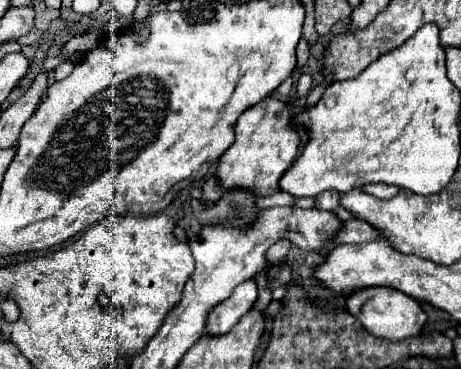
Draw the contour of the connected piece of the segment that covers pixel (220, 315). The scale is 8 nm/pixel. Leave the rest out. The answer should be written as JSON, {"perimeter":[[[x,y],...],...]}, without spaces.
{"perimeter":[[[253,279],[235,287],[229,299],[213,307],[207,315],[205,333],[207,335],[225,335],[257,301],[257,283]]]}

